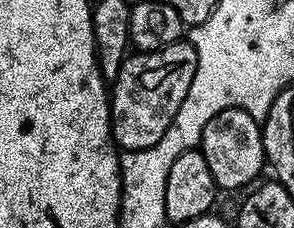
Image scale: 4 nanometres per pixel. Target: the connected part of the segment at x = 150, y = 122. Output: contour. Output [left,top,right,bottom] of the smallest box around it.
[111,39,197,152]

